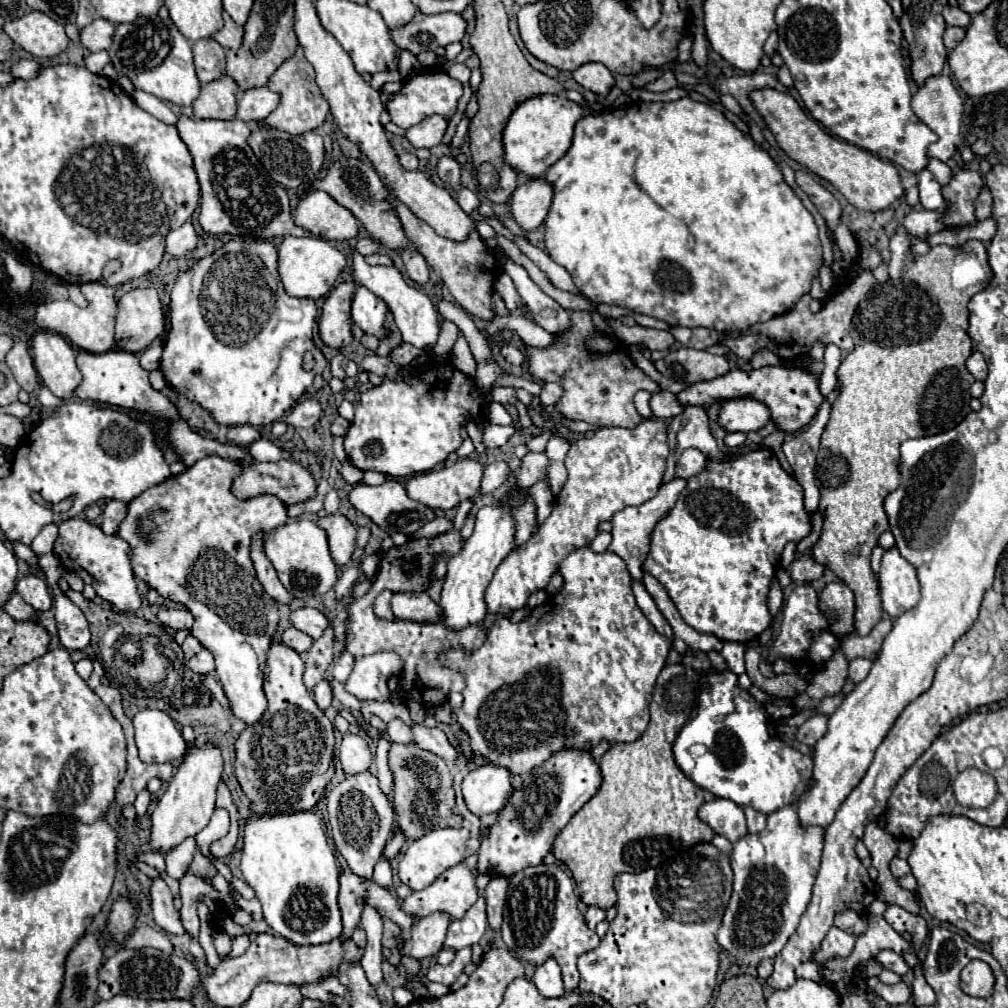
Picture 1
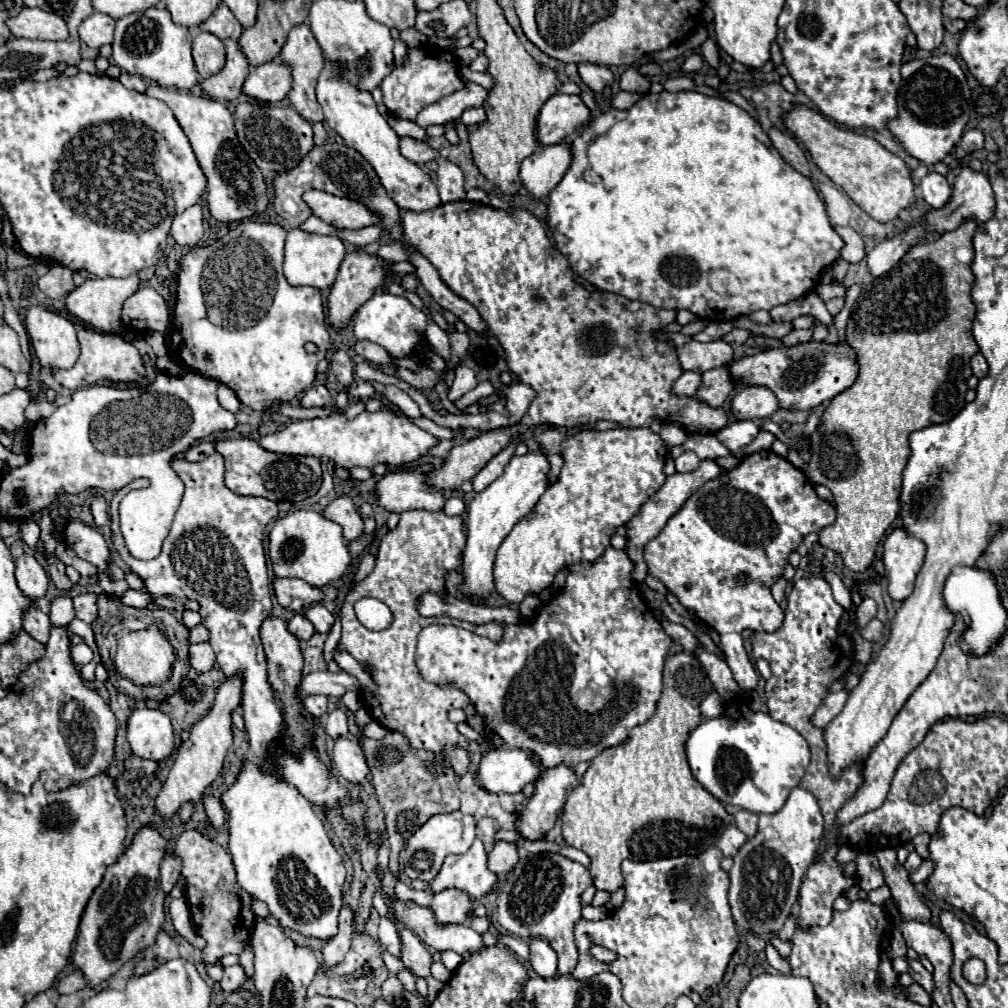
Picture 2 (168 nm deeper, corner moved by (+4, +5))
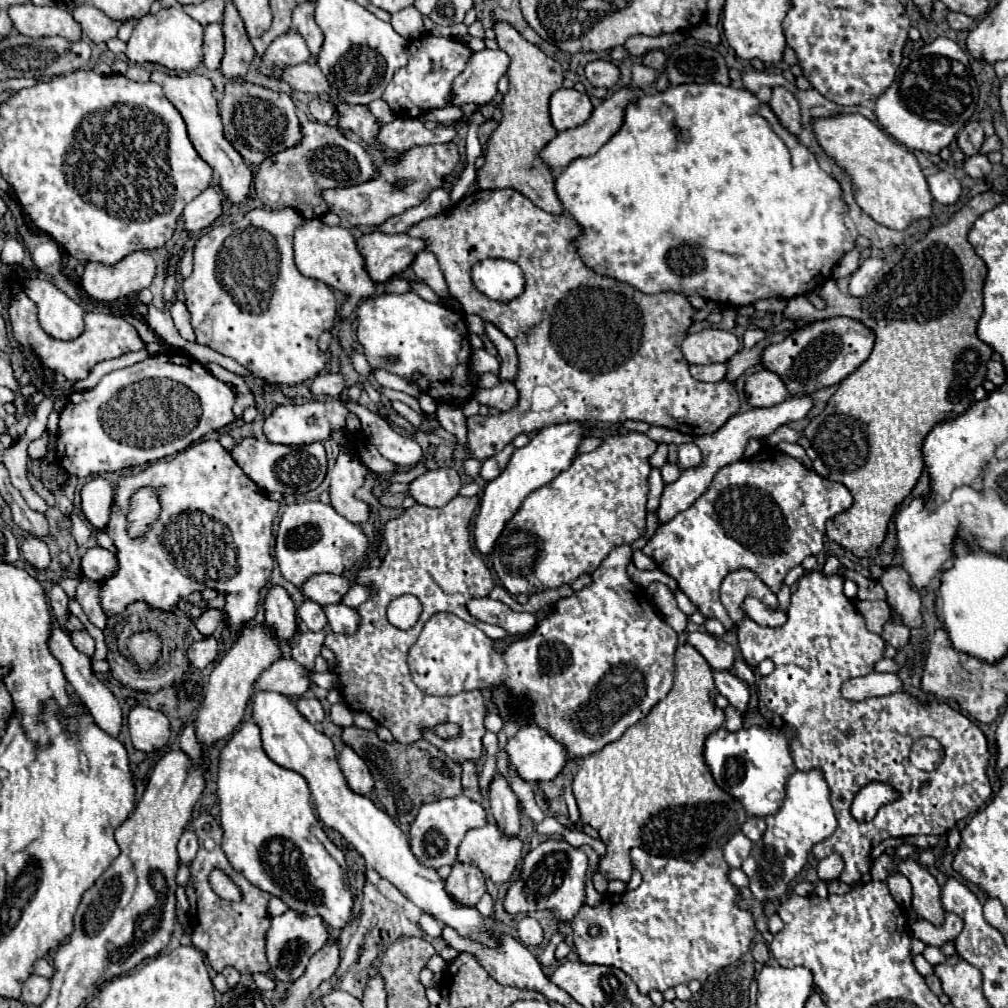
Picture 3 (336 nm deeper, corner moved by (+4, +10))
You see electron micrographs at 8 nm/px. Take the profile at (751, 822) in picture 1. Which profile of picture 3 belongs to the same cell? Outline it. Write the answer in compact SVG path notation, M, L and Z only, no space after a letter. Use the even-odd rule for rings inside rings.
M747 817L747 821L743 823L741 831L751 839L751 841L759 841L763 831L765 831L765 821L763 817Z

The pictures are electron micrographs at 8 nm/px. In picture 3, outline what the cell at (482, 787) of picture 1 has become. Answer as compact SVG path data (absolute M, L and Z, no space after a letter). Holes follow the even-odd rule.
M527 725L505 743L509 767L527 783L555 779L567 763L567 751L537 725Z

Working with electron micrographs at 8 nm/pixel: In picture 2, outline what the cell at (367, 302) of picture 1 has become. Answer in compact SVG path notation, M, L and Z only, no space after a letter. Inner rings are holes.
M377 290L375 296L371 296L371 300L367 300L353 314L353 334L355 334L355 338L379 344L393 358L419 356L419 350L427 348L425 328L427 328L427 314L423 310L415 308L403 296L391 296L391 294L385 294L381 290Z

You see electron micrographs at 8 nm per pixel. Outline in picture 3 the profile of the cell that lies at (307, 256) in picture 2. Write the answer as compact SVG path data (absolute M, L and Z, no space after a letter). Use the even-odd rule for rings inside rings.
M309 219L295 231L295 265L301 275L313 277L327 283L333 289L339 289L345 295L353 295L353 301L375 295L375 283L369 279L363 269L363 257L355 247L355 239L345 227L327 227L319 219Z

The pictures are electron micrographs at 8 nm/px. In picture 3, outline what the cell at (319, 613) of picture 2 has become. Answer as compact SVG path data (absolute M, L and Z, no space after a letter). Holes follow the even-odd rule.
M337 603L337 605L325 605L323 611L325 611L329 627L335 633L355 633L357 631L359 615L355 613L355 609Z

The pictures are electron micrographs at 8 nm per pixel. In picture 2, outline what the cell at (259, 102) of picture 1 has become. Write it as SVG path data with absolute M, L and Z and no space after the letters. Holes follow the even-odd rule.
M275 58L251 68L243 84L243 92L261 102L281 102L289 94L291 84L291 66L281 62L281 58Z

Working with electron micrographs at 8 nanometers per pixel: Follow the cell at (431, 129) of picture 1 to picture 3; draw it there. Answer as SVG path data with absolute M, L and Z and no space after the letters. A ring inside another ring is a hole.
M495 49L473 53L465 71L453 81L449 105L463 107L467 103L491 103L497 97L497 81L505 75L509 57Z

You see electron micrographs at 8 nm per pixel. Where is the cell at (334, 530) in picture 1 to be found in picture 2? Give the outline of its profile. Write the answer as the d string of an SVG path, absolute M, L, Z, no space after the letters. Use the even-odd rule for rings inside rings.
M349 494L337 496L325 510L323 516L329 520L335 520L343 528L343 536L353 542L363 534L363 518L359 514L359 508L355 506L353 498Z

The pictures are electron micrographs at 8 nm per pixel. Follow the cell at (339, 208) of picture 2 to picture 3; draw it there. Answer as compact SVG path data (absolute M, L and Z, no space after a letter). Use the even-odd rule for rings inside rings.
M453 143L413 147L411 151L399 155L399 161L393 165L383 165L379 177L355 187L343 189L325 189L321 193L329 211L339 215L339 219L351 223L353 227L377 227L393 215L399 215L427 199L427 195L443 185L443 177L453 171L457 163L457 147Z

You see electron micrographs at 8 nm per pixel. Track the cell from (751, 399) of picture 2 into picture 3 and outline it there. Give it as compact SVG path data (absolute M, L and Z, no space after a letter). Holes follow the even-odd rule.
M757 371L745 383L747 403L751 407L773 407L789 397L783 381L773 371Z

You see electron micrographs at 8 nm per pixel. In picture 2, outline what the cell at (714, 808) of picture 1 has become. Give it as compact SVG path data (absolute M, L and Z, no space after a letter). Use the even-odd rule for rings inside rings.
M729 824L729 826L723 830L717 846L719 846L719 850L721 850L725 856L733 858L745 842L747 842L747 836L745 836L741 830L737 830L733 824Z

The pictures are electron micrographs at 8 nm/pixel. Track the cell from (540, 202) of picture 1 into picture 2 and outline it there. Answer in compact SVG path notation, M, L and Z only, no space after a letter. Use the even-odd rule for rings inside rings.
M569 140L553 146L541 146L521 164L521 180L525 190L531 192L533 198L543 198L561 182L571 160L573 156Z

